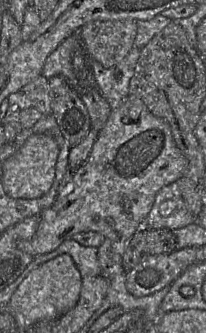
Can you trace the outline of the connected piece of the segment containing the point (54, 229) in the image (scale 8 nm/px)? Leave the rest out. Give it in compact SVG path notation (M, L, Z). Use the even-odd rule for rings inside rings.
M129 94L119 107L112 109L88 159L76 170L67 187L58 192L51 207L38 215L39 223L34 235L18 241L17 249L35 257L54 251L77 233L92 231L102 234L111 242L113 252L122 256L124 246L142 228L157 192L178 181L186 166L187 159L176 146L169 124L153 115L140 98Z

